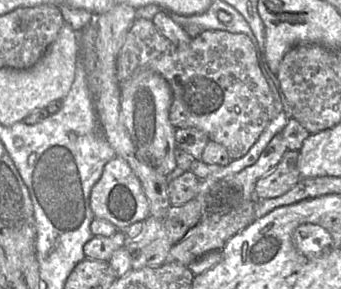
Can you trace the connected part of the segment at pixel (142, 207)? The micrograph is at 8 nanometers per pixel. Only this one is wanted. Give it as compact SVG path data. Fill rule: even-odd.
M115 156L103 168L102 175L90 193L90 207L95 218L107 220L123 231L136 222L143 222L149 216L149 203L140 180L128 163Z

